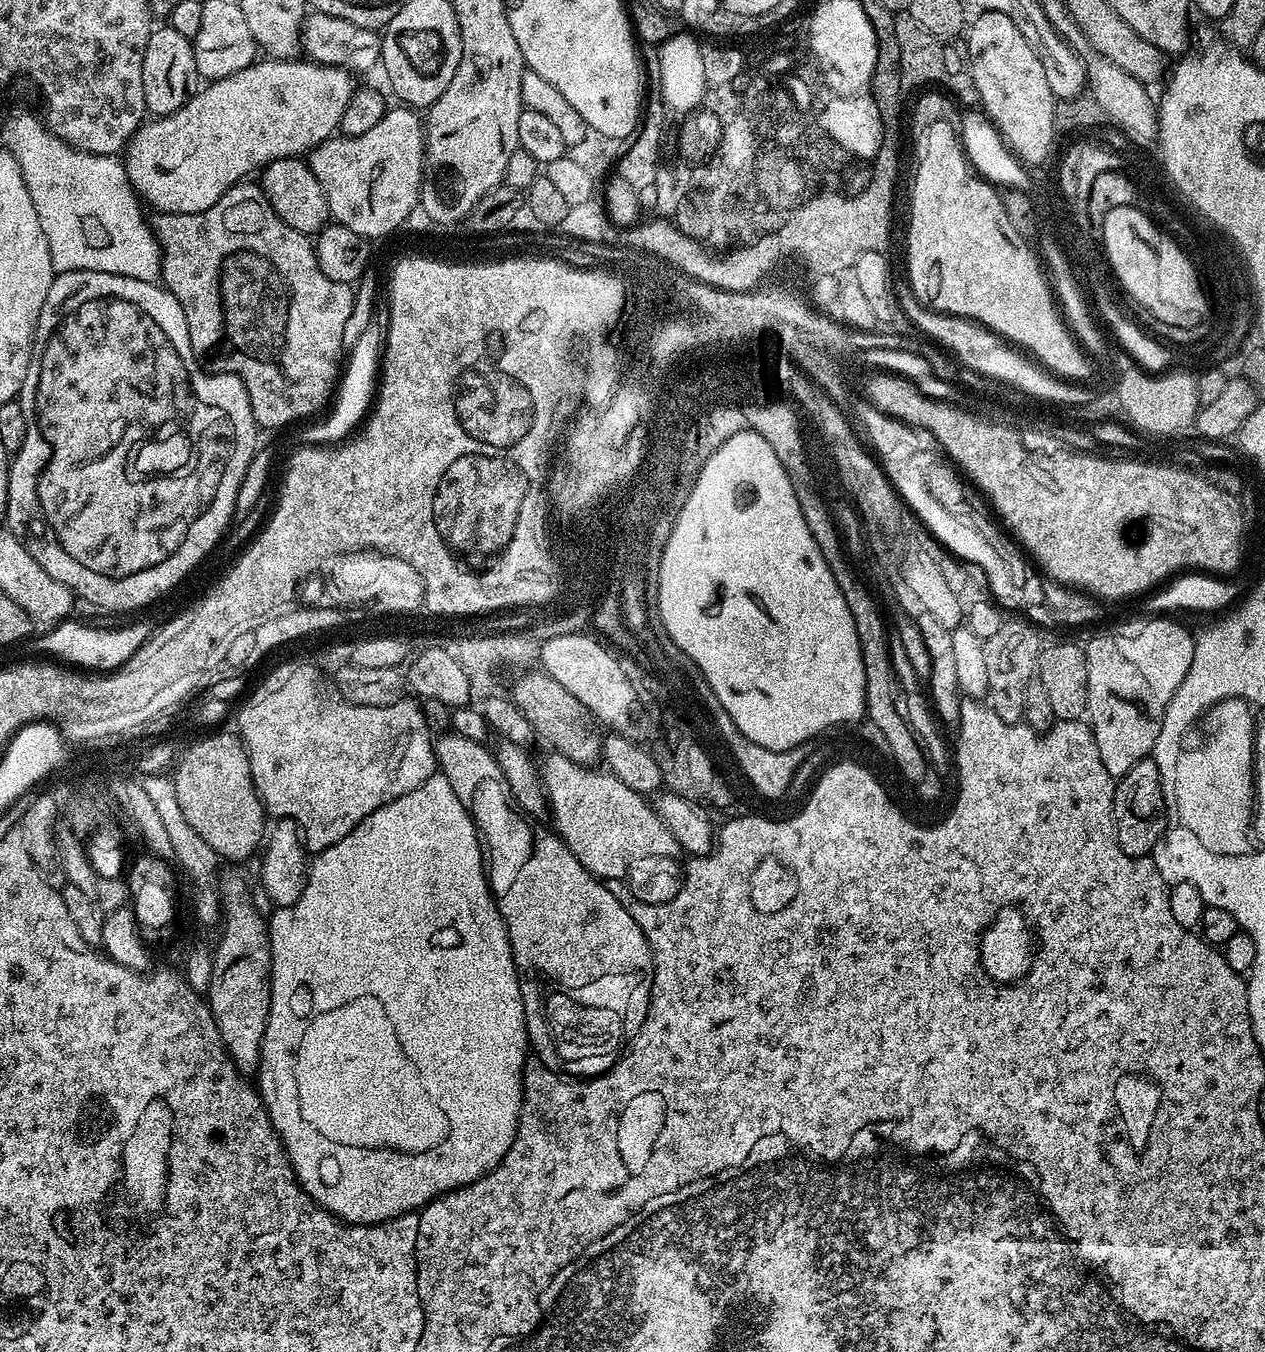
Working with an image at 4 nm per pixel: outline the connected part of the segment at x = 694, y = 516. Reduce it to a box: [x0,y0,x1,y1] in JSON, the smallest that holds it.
[657,431,866,752]

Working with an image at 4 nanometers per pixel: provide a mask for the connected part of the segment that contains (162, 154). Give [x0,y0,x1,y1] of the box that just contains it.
[122,58,354,214]

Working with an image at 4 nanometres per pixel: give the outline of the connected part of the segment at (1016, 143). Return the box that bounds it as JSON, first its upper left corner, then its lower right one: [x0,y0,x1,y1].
[966,12,1051,160]

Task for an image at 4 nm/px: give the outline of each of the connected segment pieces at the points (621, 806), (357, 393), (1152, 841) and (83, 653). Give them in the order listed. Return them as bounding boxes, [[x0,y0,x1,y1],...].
[[538,751,681,882],[305,320,387,442],[1112,758,1170,856],[32,618,152,672]]

